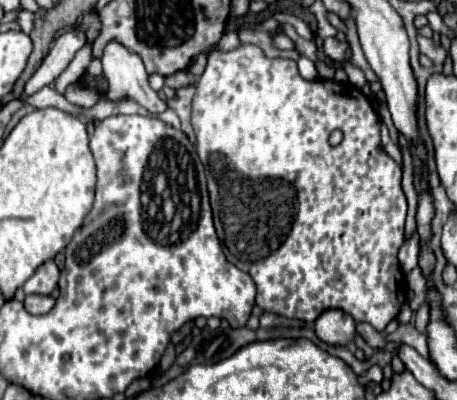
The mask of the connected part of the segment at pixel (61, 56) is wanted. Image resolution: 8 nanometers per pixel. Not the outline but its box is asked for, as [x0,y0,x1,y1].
[21,30,87,102]

